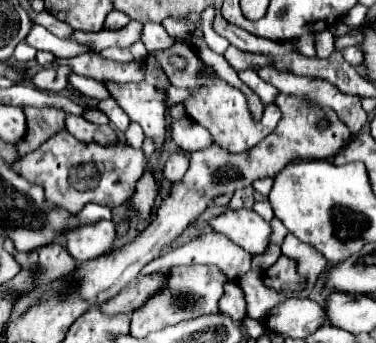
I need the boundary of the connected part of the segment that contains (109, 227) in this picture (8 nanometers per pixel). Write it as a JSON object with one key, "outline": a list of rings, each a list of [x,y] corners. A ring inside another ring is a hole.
{"outline":[[[99,220],[83,226],[75,226],[63,232],[67,252],[77,260],[77,264],[93,260],[111,248],[115,240],[115,224],[109,220]]]}

